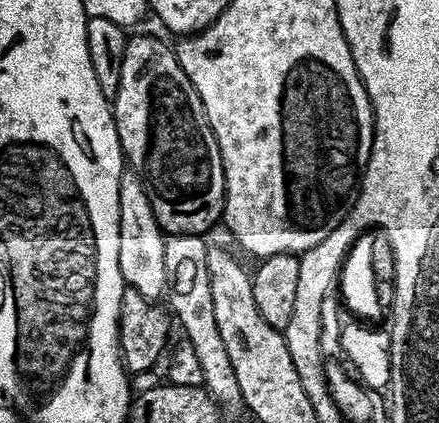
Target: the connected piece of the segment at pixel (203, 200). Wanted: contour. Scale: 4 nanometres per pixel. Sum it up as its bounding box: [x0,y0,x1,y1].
[111,36,225,235]

